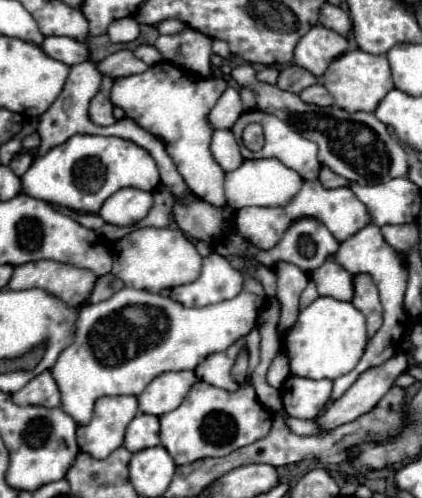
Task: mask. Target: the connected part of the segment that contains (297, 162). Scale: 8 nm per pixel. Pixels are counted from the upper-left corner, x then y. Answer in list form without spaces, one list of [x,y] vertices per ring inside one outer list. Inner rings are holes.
[[[262,110],[244,112],[244,114],[238,118],[238,122],[232,126],[232,132],[234,132],[234,136],[236,136],[238,144],[240,144],[240,150],[242,150],[242,156],[244,156],[244,158],[278,158],[284,166],[288,166],[288,168],[292,168],[294,172],[298,172],[300,178],[304,178],[304,180],[316,180],[316,178],[318,178],[320,168],[322,168],[320,162],[318,162],[318,146],[316,146],[312,140],[296,134],[288,124],[280,122],[276,116],[266,114],[266,112],[262,112]],[[252,122],[262,122],[262,126],[264,126],[264,148],[262,148],[260,152],[250,152],[250,150],[246,150],[246,148],[242,146],[242,142],[240,142],[240,136],[242,136],[244,126],[248,126],[248,124],[252,124]]]

